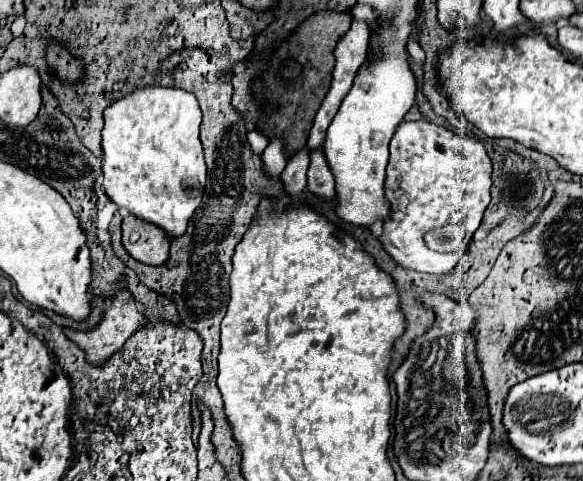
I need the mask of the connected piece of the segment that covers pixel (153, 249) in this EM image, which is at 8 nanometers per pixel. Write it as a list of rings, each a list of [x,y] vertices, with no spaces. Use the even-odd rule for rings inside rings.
[[[131,214],[121,222],[121,242],[125,250],[139,262],[161,266],[169,258],[169,236],[155,224],[133,218]],[[131,232],[139,234],[137,242],[129,242]]]

